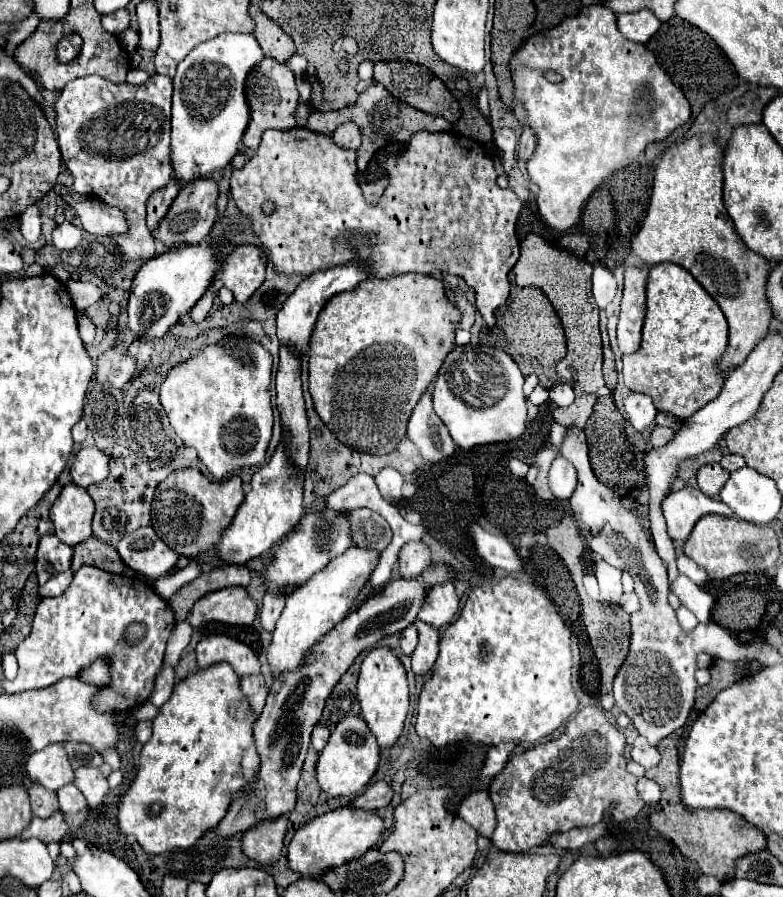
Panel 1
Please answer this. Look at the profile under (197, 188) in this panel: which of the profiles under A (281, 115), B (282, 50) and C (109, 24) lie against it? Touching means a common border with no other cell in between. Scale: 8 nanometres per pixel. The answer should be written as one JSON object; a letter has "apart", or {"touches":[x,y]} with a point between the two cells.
{"A":"apart","B":"apart","C":"apart"}

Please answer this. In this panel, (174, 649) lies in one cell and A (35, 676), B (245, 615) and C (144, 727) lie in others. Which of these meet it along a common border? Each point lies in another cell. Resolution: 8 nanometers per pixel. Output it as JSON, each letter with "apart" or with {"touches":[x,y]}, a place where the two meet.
{"A":{"touches":[166,643]},"B":{"touches":[189,624]},"C":"apart"}

